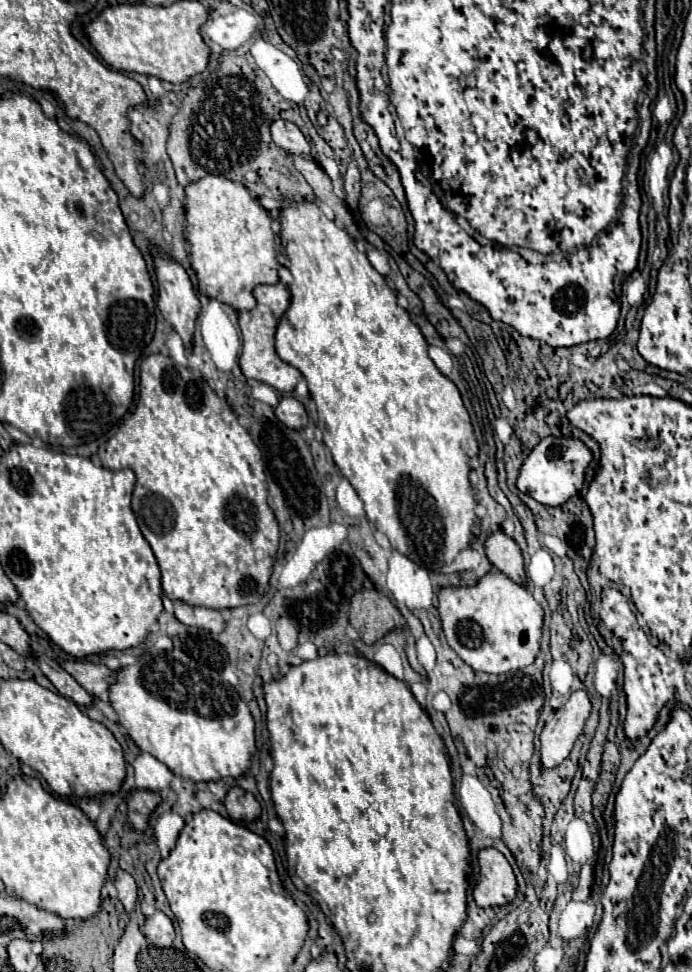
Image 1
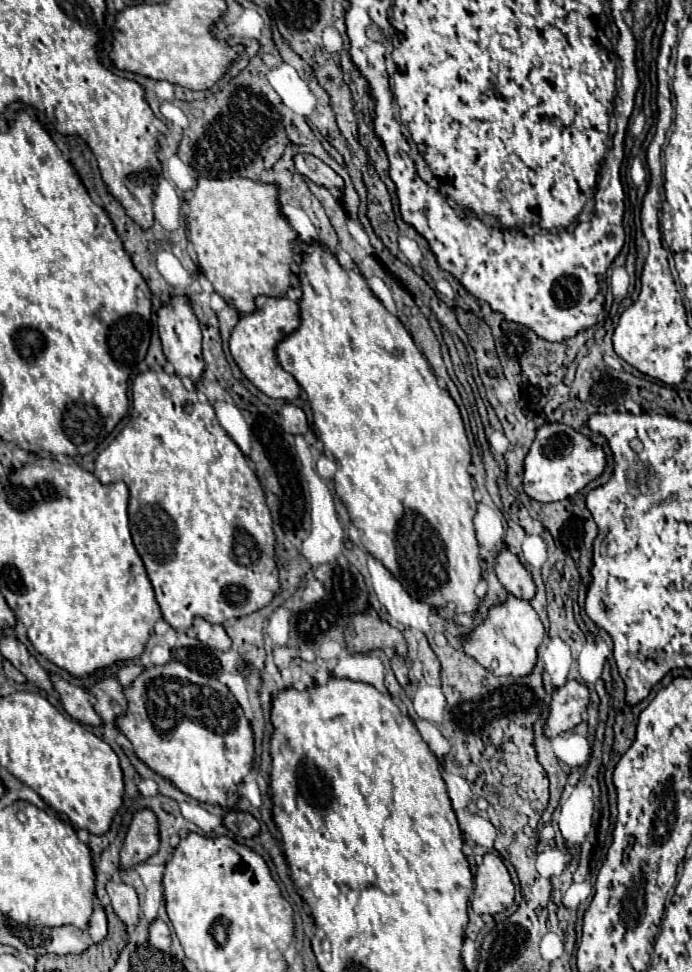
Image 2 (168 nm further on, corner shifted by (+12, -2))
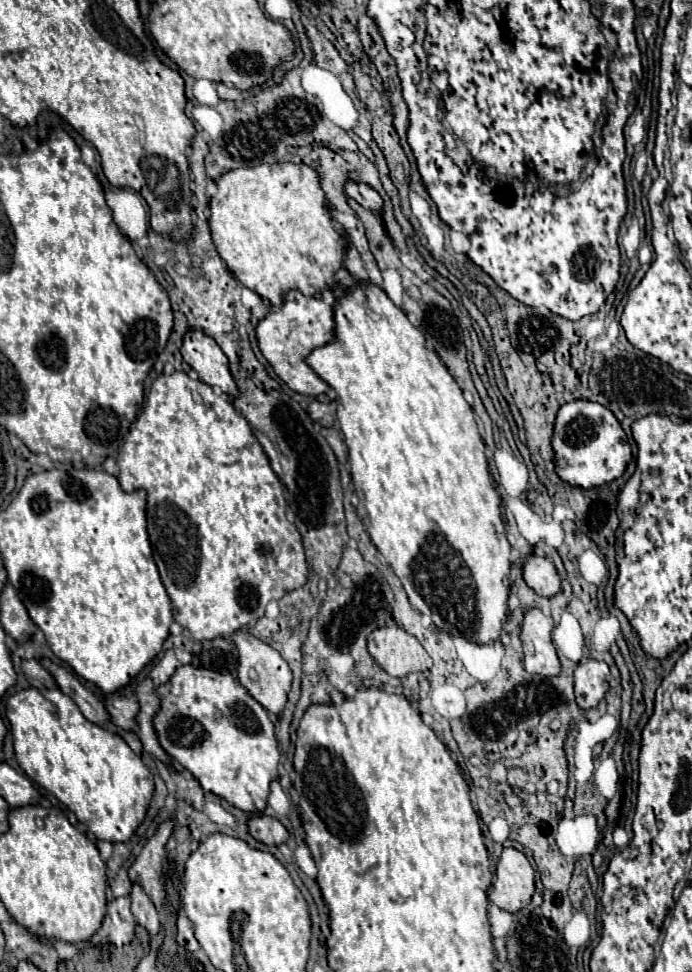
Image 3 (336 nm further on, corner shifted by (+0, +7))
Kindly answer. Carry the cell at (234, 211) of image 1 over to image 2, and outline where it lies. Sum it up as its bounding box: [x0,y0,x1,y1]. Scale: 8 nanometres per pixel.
[187,178,297,314]

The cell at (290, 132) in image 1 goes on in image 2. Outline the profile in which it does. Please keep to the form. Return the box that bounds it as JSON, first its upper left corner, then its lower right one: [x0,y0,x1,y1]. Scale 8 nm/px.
[295,154,345,192]

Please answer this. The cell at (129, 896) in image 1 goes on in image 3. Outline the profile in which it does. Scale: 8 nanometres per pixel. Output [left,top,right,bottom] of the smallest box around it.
[131,885,159,935]

